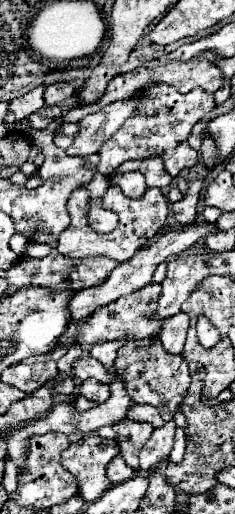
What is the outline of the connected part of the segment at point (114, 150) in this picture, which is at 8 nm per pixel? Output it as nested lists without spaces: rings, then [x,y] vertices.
[[[156,84],[156,88],[144,96],[138,112],[130,116],[122,128],[100,148],[98,172],[108,176],[118,168],[118,164],[126,160],[146,160],[156,156],[164,162],[164,168],[172,178],[178,176],[182,168],[192,168],[198,162],[198,152],[188,144],[188,136],[194,124],[202,120],[210,110],[214,110],[214,106],[214,96],[202,88],[194,88],[182,94],[168,84]]]

